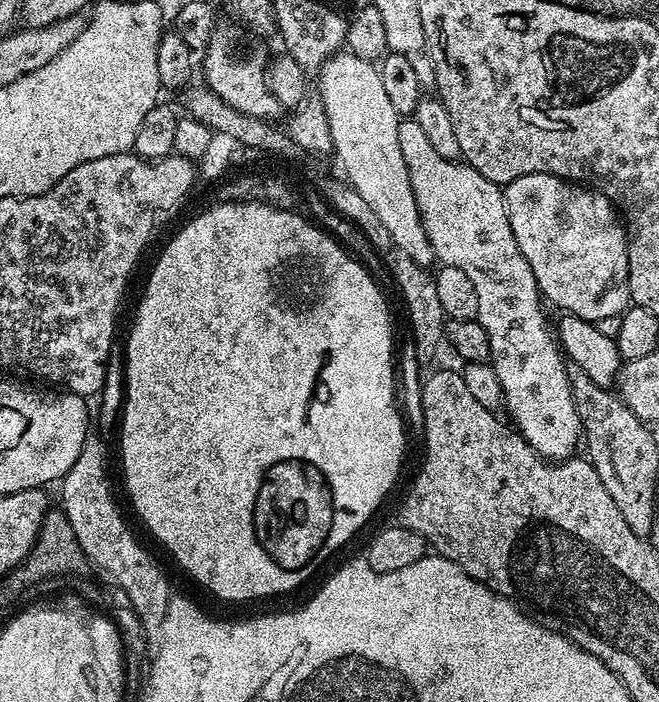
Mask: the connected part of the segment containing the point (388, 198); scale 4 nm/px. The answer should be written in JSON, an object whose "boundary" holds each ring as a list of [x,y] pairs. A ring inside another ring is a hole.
{"boundary":[[[341,50],[328,57],[328,61],[319,68],[318,76],[320,76],[318,103],[324,107],[324,113],[330,122],[332,152],[340,159],[340,164],[348,175],[345,176],[347,183],[351,184],[352,189],[358,194],[362,194],[364,201],[370,205],[370,210],[374,210],[376,217],[382,221],[383,226],[386,226],[397,253],[409,256],[419,265],[431,265],[430,262],[436,260],[435,252],[423,228],[414,190],[411,189],[411,182],[408,180],[407,164],[399,148],[398,130],[402,117],[394,110],[394,105],[384,91],[379,67],[373,61],[363,60],[350,51]]]}

